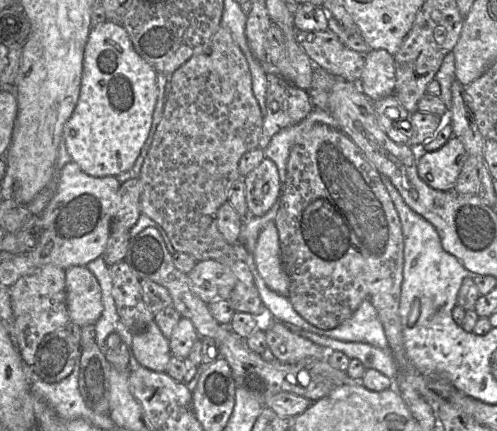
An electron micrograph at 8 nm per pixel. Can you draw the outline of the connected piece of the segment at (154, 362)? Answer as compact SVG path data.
M154 321L143 330L133 332L132 352L141 366L155 372L166 372L172 356L168 339Z

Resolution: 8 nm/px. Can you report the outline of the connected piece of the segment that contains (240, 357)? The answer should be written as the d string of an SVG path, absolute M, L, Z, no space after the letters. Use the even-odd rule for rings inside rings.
M231 330L231 334L217 342L217 346L220 356L227 360L231 368L236 387L247 391L261 404L265 405L267 400L281 392L293 393L315 402L326 397L335 388L329 378L311 372L301 365L264 361L261 355L248 347L246 339Z

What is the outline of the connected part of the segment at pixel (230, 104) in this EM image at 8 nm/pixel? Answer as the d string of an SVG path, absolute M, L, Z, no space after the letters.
M220 25L209 47L192 56L169 76L162 118L138 179L141 213L163 228L175 251L188 254L197 262L212 259L228 266L237 278L229 298L235 311L250 313L260 320L274 321L261 300L248 265L237 258L232 245L223 238L217 226L218 211L228 201L232 185L235 181L244 179L239 173L240 159L259 147L262 127L263 115L253 94L246 57L233 40L230 30Z

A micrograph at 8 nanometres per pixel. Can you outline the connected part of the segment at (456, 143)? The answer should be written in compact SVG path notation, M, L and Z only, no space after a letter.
M452 136L440 149L420 158L418 174L431 188L452 191L468 156L463 143Z

